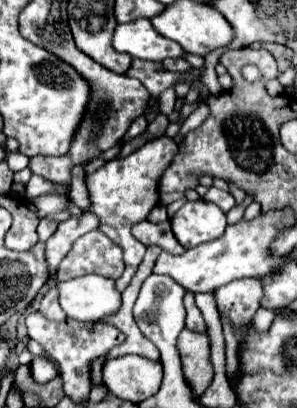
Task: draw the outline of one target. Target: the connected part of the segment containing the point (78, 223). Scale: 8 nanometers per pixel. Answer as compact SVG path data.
M84 211L80 217L72 217L60 223L56 233L46 241L46 259L48 259L48 265L52 267L52 275L56 273L58 263L66 257L74 241L80 235L92 229L98 229L98 225L100 225L100 219L96 219L96 215L92 215L90 211Z

